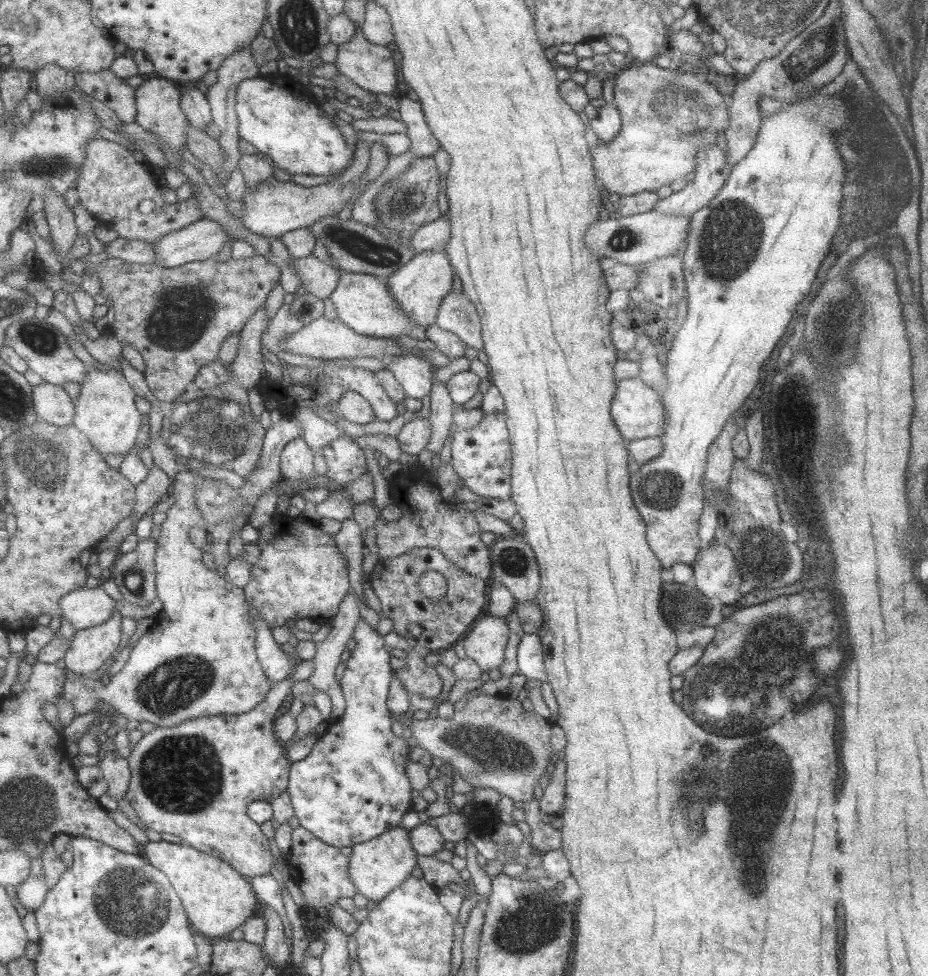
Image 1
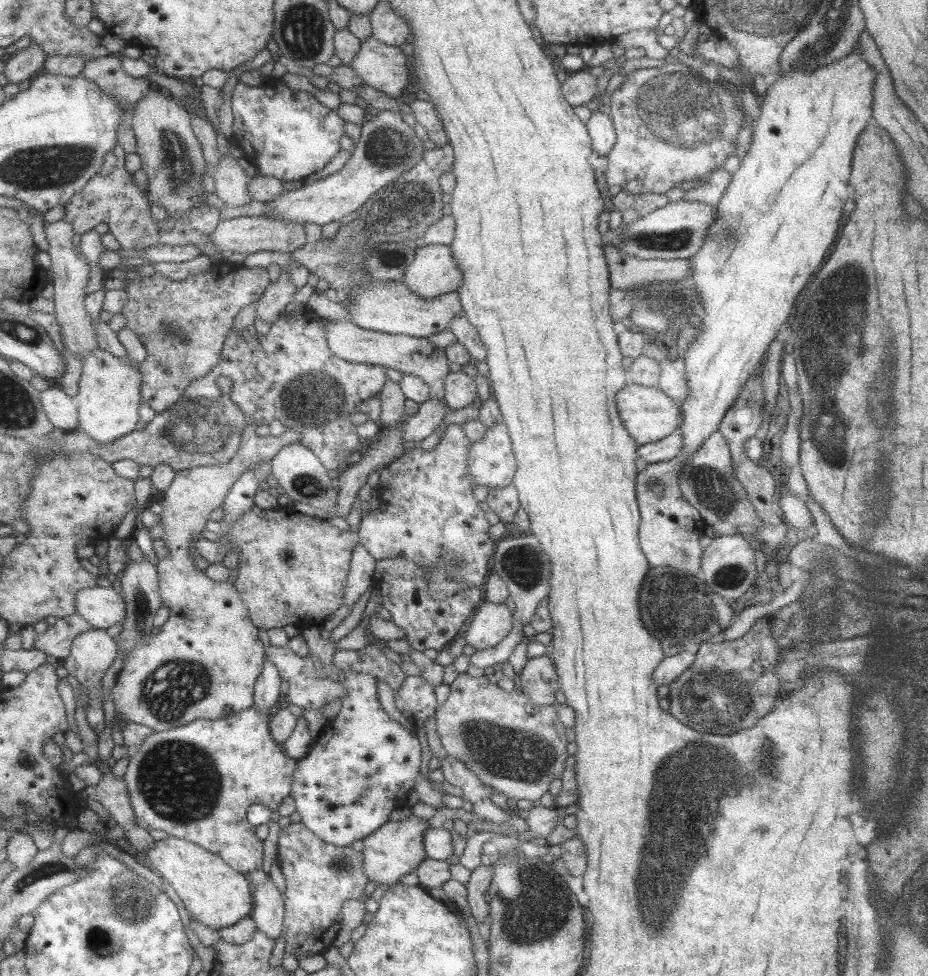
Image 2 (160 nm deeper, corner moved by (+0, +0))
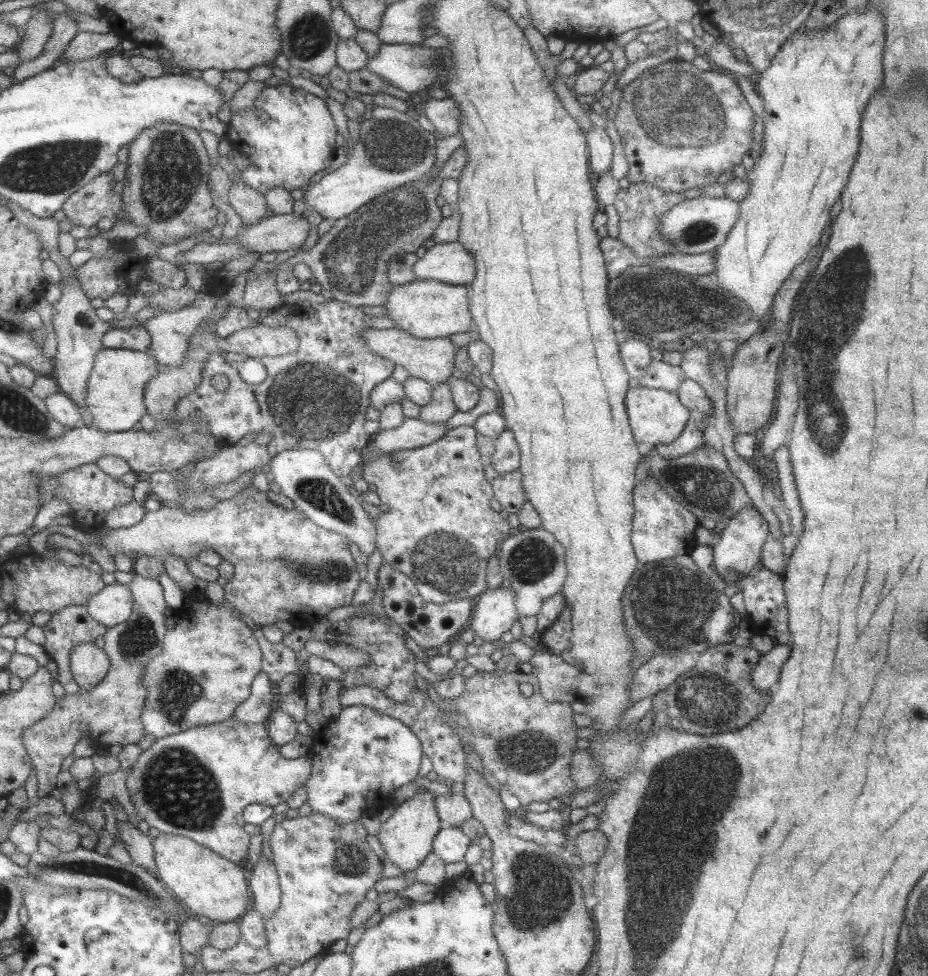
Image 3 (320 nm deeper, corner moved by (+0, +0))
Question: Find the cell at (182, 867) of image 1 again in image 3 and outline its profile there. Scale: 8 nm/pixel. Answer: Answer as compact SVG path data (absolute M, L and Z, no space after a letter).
M160 833L154 839L157 873L165 886L193 913L216 923L238 921L251 902L250 888L237 864L219 856L210 848L197 844L188 836Z

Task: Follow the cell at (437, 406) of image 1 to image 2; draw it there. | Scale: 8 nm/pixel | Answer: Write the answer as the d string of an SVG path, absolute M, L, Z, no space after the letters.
M327 319L322 321L326 322L326 329L324 332L324 338L326 340L329 350L340 359L345 359L347 362L363 363L363 364L376 364L385 368L393 368L398 370L402 374L411 374L420 378L428 387L429 399L439 400L439 402L445 402L445 377L450 373L449 364L444 353L444 349L440 349L435 346L428 338L415 338L414 336L387 334L384 332L377 332L367 330L353 324L349 320L336 320Z

